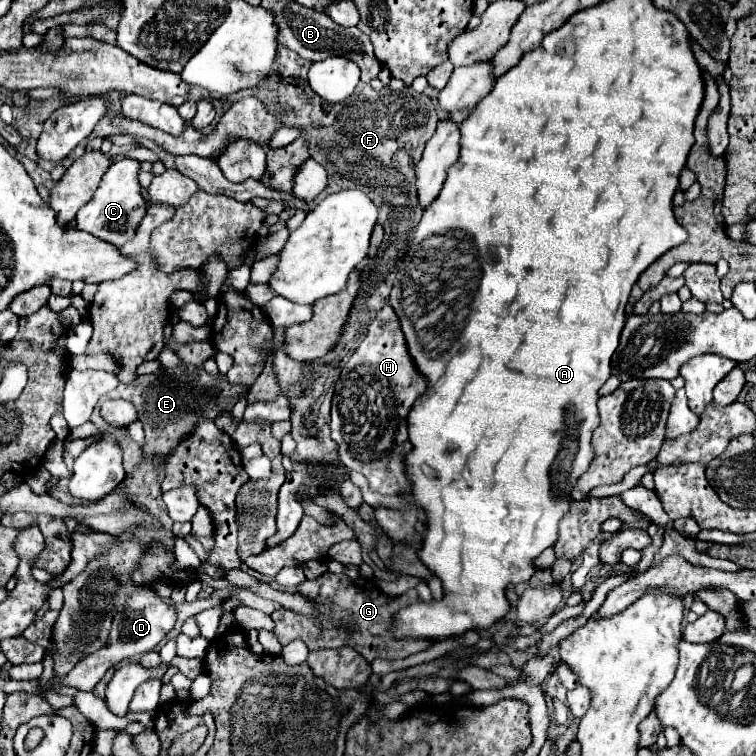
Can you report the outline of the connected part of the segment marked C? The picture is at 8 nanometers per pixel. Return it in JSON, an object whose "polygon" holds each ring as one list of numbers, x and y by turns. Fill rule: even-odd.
{"polygon":[[122,157,116,161,106,175,100,181,98,191,94,193,94,199,82,207,76,215,76,227,82,231,92,233,94,237,100,237,102,241,112,243,114,247,122,247,126,241,132,241,136,235,138,225,142,223,148,201,142,197,142,185,138,183,138,173,140,173,140,161,132,157]]}

